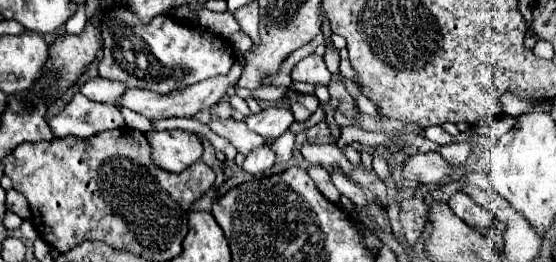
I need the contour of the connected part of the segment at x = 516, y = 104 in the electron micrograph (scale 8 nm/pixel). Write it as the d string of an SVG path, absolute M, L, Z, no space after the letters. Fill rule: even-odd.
M505 94L501 97L502 113L508 116L517 116L518 113L530 110L536 106L535 102L529 102L520 99L519 97L512 94Z

